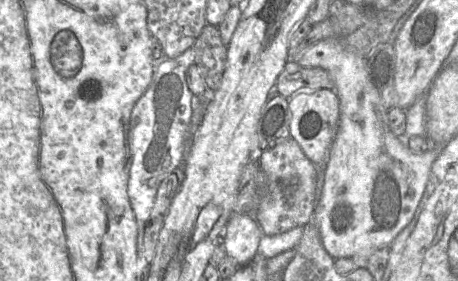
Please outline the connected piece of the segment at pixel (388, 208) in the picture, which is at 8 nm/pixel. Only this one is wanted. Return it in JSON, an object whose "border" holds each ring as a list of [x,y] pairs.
{"border":[[[326,39],[323,40],[315,45],[313,45],[312,47],[310,47],[309,49],[307,49],[304,53],[302,53],[300,56],[298,57],[291,57],[291,51],[290,51],[290,60],[294,60],[295,62],[297,62],[300,66],[303,67],[315,67],[315,68],[322,68],[325,71],[327,71],[329,73],[329,75],[331,76],[334,85],[335,85],[335,92],[337,93],[338,97],[339,97],[339,103],[340,103],[340,121],[339,121],[339,127],[337,130],[337,134],[336,137],[334,139],[334,142],[332,144],[332,148],[330,150],[330,154],[329,154],[329,158],[328,161],[326,163],[326,165],[324,167],[319,167],[319,177],[318,177],[318,181],[317,181],[317,204],[314,210],[314,214],[313,214],[313,222],[315,223],[315,225],[318,228],[319,234],[320,234],[320,238],[321,238],[321,242],[322,245],[324,247],[324,249],[327,251],[327,253],[334,259],[339,259],[339,258],[347,258],[347,257],[351,257],[354,255],[362,255],[362,254],[370,254],[371,252],[380,249],[380,248],[384,248],[384,247],[390,247],[391,243],[393,242],[393,240],[397,237],[397,235],[403,230],[403,228],[405,228],[412,220],[414,213],[418,207],[418,204],[421,200],[421,197],[425,191],[425,188],[428,184],[428,181],[430,180],[430,175],[431,175],[431,168],[432,168],[432,164],[434,162],[434,160],[436,159],[436,157],[438,156],[438,154],[440,153],[440,149],[441,149],[441,145],[431,145],[427,151],[425,151],[424,153],[414,153],[412,152],[407,144],[406,144],[406,139],[404,137],[398,137],[395,136],[388,128],[387,124],[386,124],[386,113],[388,111],[388,109],[390,108],[386,108],[385,105],[382,102],[382,98],[381,95],[379,93],[379,91],[377,90],[377,88],[372,84],[372,82],[370,81],[368,75],[367,75],[367,71],[366,71],[366,57],[361,56],[355,52],[350,51],[349,49],[347,49],[345,47],[345,45],[338,39]]]}

